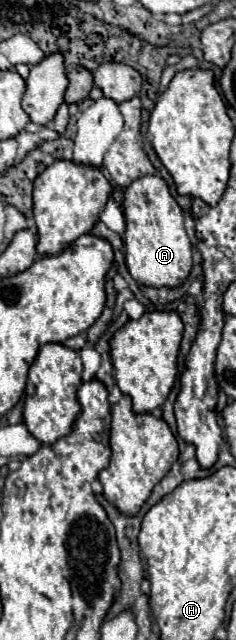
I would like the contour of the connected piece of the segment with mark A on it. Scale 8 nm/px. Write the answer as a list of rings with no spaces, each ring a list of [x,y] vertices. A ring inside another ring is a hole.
[[[157,175],[135,179],[123,195],[125,213],[125,265],[131,277],[151,287],[175,287],[191,271],[193,249],[183,227],[183,209],[169,193],[167,183]]]

